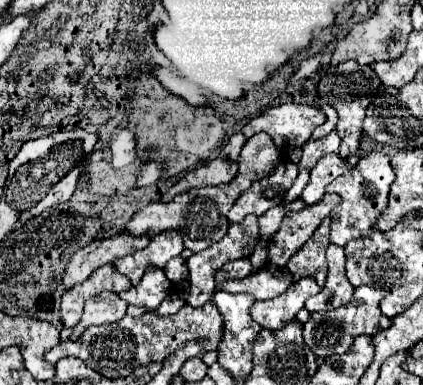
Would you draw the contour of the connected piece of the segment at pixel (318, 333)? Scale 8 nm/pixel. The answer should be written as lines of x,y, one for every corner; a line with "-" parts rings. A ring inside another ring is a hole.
369,286
355,288
349,304
339,306
339,308
329,310
329,312
321,312
321,314
313,312
311,314
311,318
303,326
303,342
309,346
309,350
317,358
333,356
333,352
335,354
345,354
357,336
361,336
361,334
373,336
373,334
391,326
391,318
385,318
381,314
379,302
381,302
381,290
373,290

